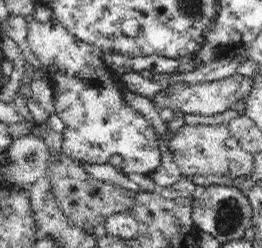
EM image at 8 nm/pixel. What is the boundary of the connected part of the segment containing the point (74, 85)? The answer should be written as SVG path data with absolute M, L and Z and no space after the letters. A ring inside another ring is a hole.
M57 20L35 21L27 25L29 48L43 64L45 72L52 77L56 115L64 122L62 150L85 164L93 165L109 164L113 156L121 156L123 162L120 168L125 174L137 172L149 175L153 173L161 160L158 141L154 136L155 128L123 99L120 76L107 69L101 59L103 51L71 34Z

